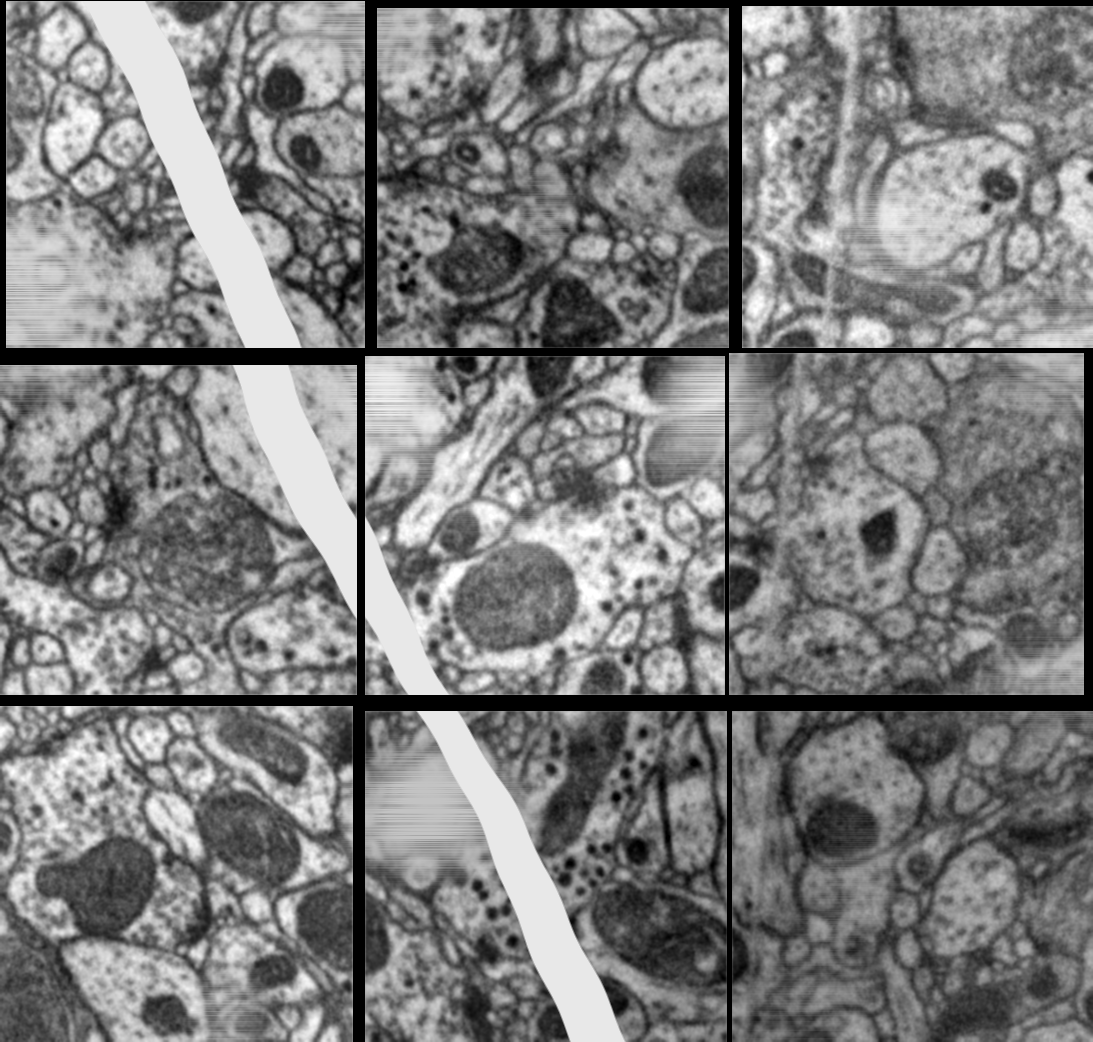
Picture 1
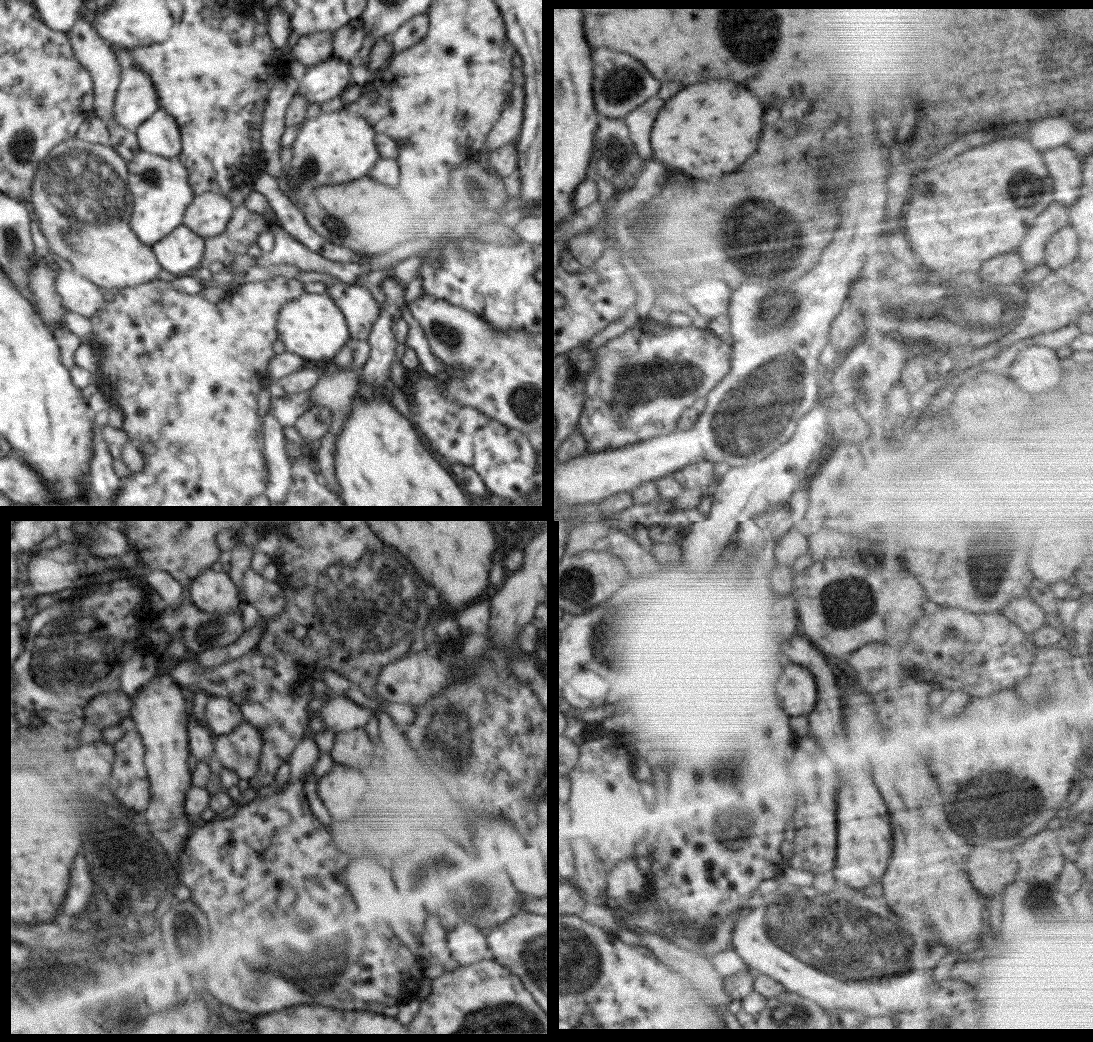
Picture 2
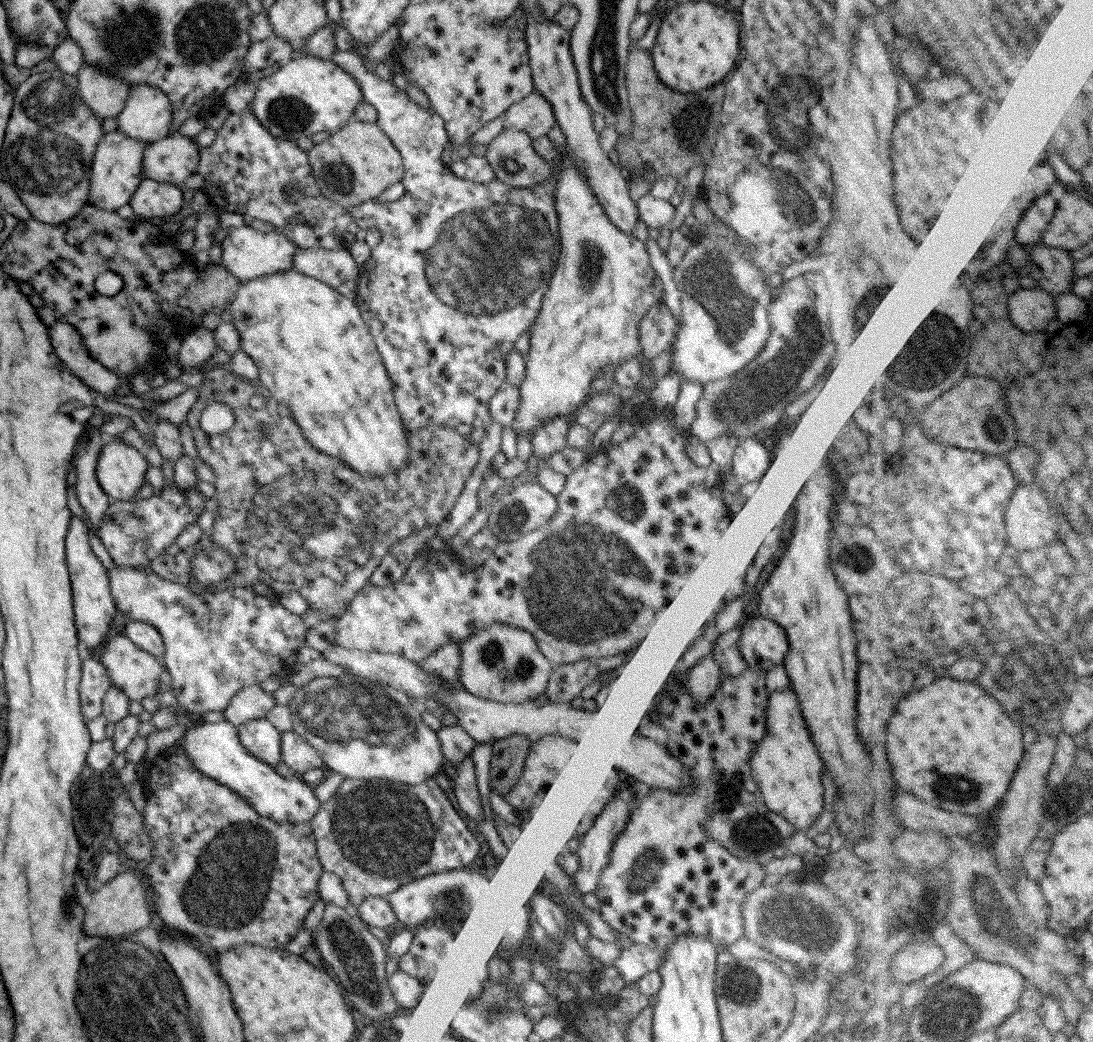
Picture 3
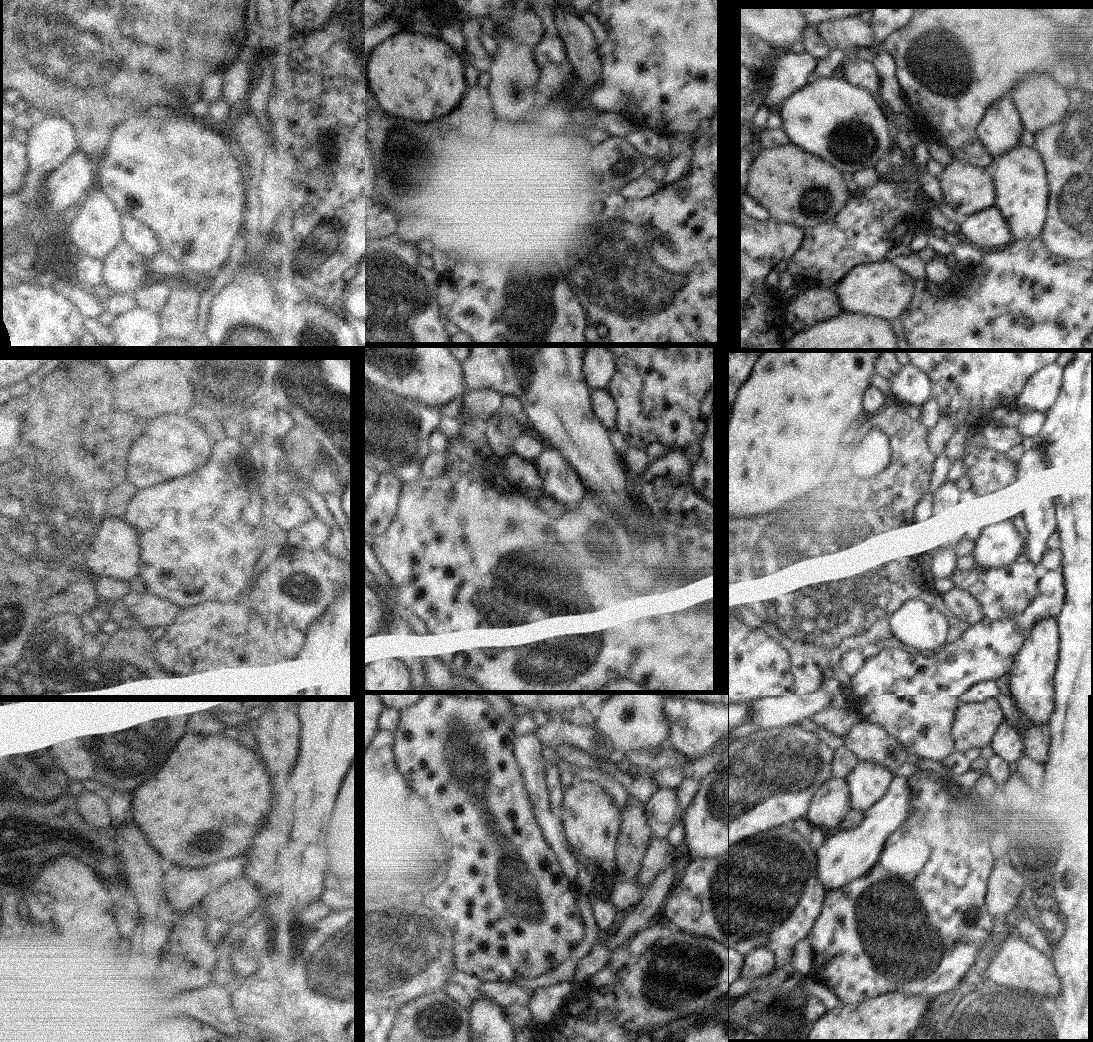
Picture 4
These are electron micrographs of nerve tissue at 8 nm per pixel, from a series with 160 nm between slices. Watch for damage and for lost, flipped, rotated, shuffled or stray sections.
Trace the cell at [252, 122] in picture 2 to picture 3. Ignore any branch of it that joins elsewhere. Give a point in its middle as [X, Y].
[160, 13]

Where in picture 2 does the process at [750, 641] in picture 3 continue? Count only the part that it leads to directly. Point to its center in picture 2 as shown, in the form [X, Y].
[797, 694]

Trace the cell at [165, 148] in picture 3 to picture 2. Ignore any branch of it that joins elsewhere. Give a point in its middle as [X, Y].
[208, 214]

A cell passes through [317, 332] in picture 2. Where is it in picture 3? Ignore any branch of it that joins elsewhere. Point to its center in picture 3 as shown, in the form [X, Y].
[248, 254]

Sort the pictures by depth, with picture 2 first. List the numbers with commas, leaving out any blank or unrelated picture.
2, 1, 4, 3

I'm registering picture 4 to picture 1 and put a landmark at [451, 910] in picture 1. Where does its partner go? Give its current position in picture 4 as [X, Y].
[560, 937]

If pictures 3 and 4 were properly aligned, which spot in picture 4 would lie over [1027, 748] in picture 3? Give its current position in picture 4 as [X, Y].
[134, 801]

